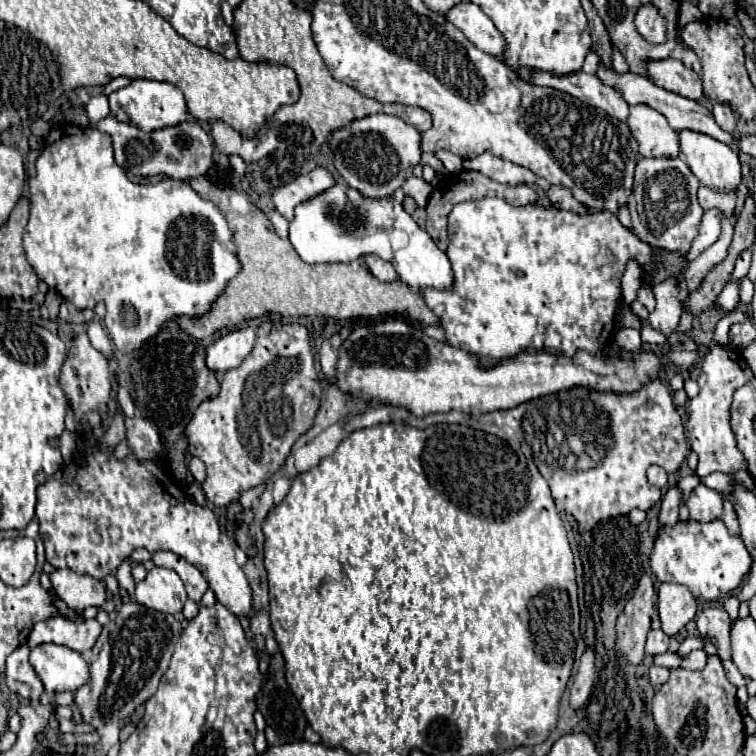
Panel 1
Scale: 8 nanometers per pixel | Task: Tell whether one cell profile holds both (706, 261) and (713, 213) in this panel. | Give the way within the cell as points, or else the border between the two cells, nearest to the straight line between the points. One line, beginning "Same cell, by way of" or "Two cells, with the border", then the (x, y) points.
Two cells, with the border (689, 261), (695, 260), (706, 248), (716, 243), (721, 234), (722, 218)

